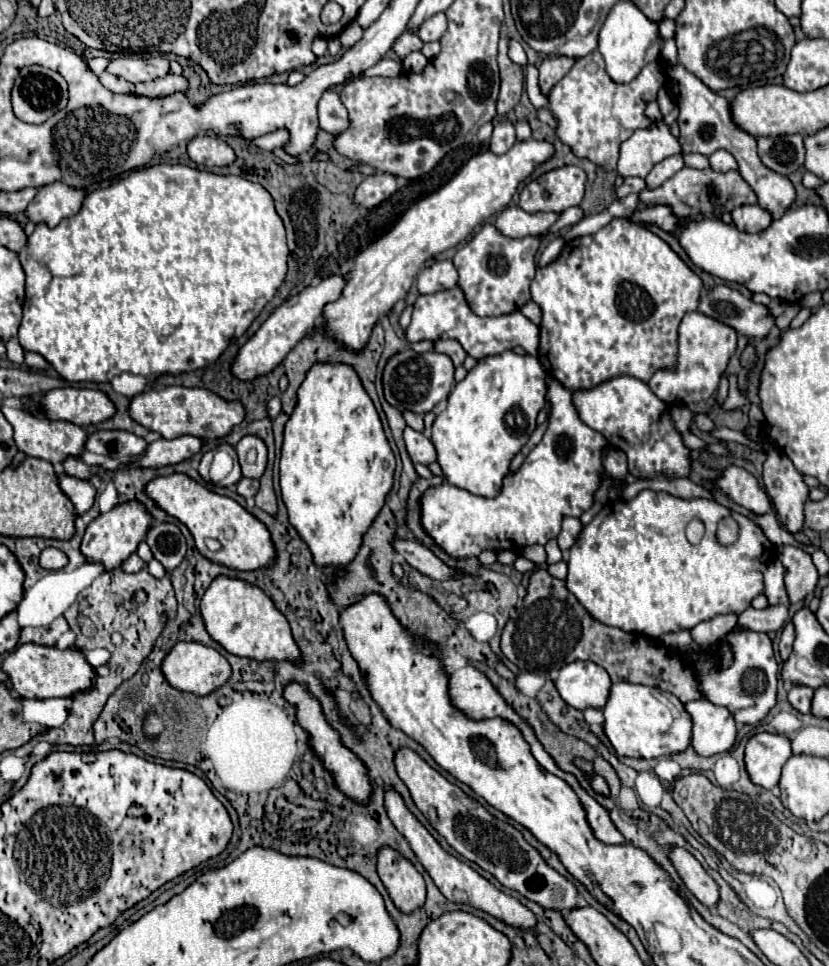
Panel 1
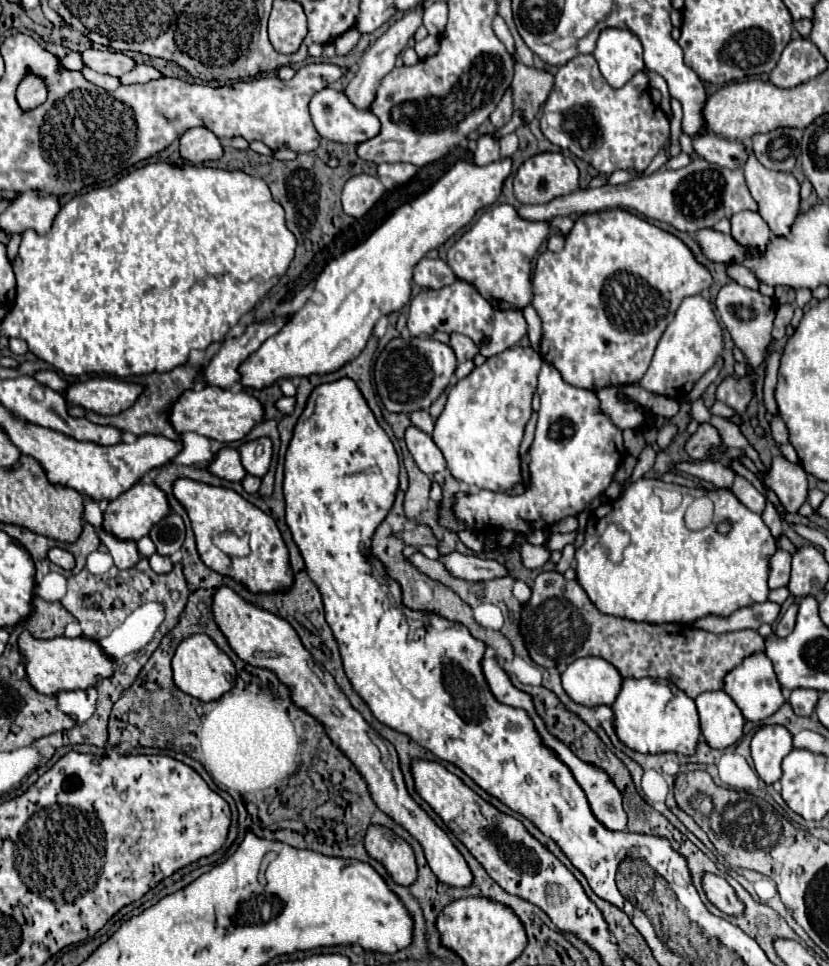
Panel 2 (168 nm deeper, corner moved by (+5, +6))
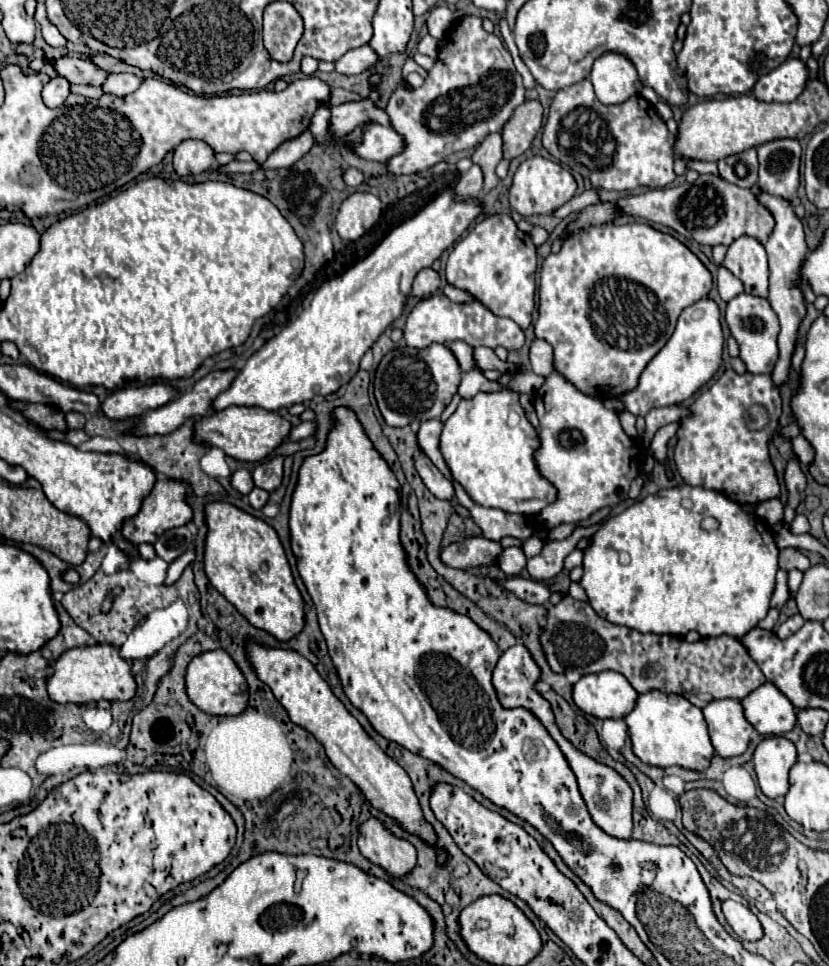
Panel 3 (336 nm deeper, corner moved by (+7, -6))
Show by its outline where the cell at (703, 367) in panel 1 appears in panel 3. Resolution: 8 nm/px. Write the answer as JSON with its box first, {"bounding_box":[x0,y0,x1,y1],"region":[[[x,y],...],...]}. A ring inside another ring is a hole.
{"bounding_box":[622,298,724,416],"region":[[[702,298],[696,304],[682,310],[672,338],[644,368],[636,390],[622,396],[626,410],[636,416],[646,416],[646,412],[652,408],[682,404],[684,400],[688,400],[720,368],[722,342],[724,340],[722,340],[722,328],[720,328],[720,312],[716,302]]]}

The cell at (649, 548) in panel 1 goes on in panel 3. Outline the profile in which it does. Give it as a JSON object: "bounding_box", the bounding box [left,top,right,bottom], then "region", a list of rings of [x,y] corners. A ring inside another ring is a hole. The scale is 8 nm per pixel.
{"bounding_box":[580,484,778,638],"region":[[[684,484],[666,490],[664,498],[648,494],[634,502],[634,506],[626,508],[620,516],[622,542],[626,538],[626,548],[622,550],[630,554],[628,566],[618,562],[618,550],[614,548],[592,544],[584,550],[584,576],[580,586],[586,590],[588,604],[600,618],[644,634],[684,636],[690,630],[696,630],[704,638],[724,634],[742,638],[768,614],[778,570],[778,548],[774,544],[772,530],[754,514],[746,514],[726,494]],[[706,516],[714,516],[718,520],[716,530],[704,532],[700,528],[700,520]]]}

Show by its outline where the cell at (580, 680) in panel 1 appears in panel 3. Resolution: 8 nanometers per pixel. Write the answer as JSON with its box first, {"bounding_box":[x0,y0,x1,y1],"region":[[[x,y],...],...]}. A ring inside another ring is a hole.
{"bounding_box":[572,670,636,718],"region":[[[612,670],[586,674],[582,676],[574,688],[572,698],[576,706],[596,718],[624,718],[628,710],[632,710],[636,702],[636,690],[630,682]]]}

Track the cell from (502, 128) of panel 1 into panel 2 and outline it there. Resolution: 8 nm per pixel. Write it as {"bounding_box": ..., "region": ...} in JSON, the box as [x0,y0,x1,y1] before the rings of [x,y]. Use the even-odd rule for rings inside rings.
{"bounding_box":[474,136,500,166],"region":[[[482,136],[478,140],[478,148],[474,150],[474,164],[476,166],[486,166],[490,162],[496,162],[500,158],[500,148],[498,148],[498,140],[494,140],[492,136]]]}

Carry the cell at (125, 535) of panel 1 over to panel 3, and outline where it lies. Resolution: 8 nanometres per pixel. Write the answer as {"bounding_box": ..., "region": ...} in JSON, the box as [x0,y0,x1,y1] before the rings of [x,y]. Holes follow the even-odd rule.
{"bounding_box":[122,480,192,546],"region":[[[158,480],[154,484],[154,488],[150,490],[150,494],[142,500],[142,506],[140,506],[140,512],[132,518],[128,518],[124,524],[122,524],[122,536],[132,542],[134,546],[140,546],[144,542],[152,544],[156,542],[156,538],[164,532],[164,530],[170,530],[170,528],[178,528],[178,526],[184,526],[186,522],[190,522],[192,518],[192,510],[190,506],[184,502],[184,496],[186,496],[186,488],[188,486],[176,486],[176,482],[168,482],[168,480]]]}

